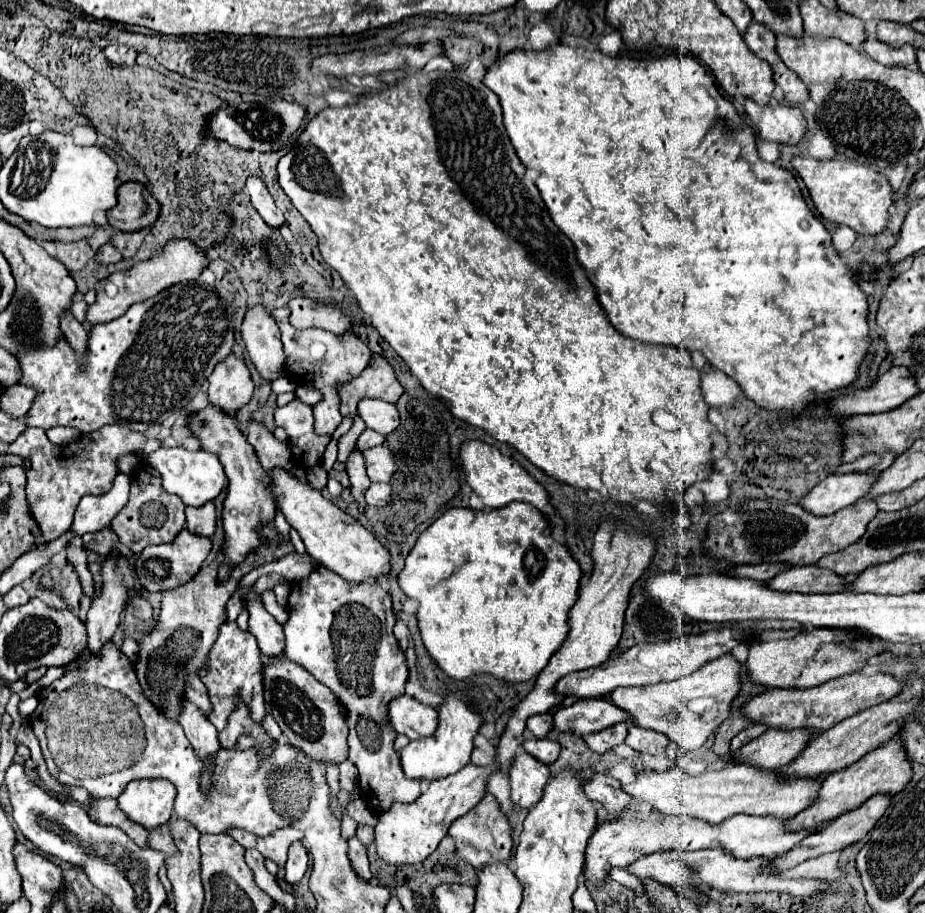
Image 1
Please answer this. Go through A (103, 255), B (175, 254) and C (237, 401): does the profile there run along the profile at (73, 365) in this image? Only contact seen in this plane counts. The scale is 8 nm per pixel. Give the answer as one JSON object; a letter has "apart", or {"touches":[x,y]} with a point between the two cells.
{"A":"apart","B":{"touches":[144,300]},"C":{"touches":[216,364]}}

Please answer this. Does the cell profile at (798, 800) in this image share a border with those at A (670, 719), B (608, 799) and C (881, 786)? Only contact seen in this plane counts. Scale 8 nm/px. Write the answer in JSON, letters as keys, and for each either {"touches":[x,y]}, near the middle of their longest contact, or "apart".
{"A":"apart","B":{"touches":[626,792]},"C":{"touches":[810,803]}}

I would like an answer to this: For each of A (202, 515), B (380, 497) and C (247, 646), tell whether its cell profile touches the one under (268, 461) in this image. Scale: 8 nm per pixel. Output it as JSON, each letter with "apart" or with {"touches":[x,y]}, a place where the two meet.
{"A":"apart","B":"apart","C":"apart"}

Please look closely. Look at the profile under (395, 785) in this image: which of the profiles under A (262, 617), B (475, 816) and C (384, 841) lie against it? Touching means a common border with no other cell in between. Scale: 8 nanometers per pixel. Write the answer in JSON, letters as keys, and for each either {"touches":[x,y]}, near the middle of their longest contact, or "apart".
{"A":{"touches":[284,639]},"B":"apart","C":{"touches":[400,801]}}

